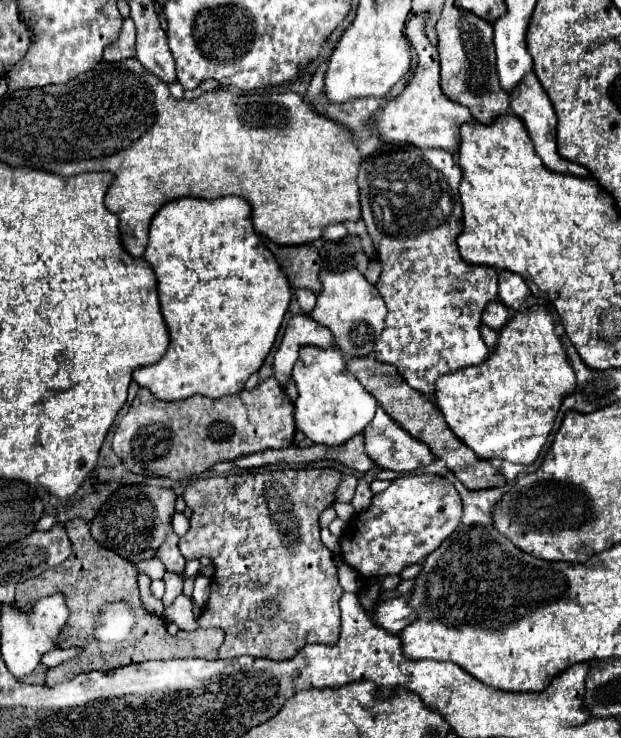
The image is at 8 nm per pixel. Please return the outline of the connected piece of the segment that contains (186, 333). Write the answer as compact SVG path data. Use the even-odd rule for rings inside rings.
M192 196L176 198L172 202L166 202L156 212L156 216L150 222L150 232L148 234L150 234L150 238L148 238L148 248L144 252L144 260L152 266L152 270L156 274L156 280L158 280L158 298L160 298L162 316L166 320L166 326L168 326L168 332L170 332L170 344L168 352L162 356L160 362L136 368L134 370L134 380L138 382L138 386L148 388L154 396L158 396L158 400L166 400L166 402L184 400L184 398L190 398L194 394L200 394L200 396L206 396L206 398L212 398L212 400L218 400L218 398L228 396L228 394L238 394L240 390L244 390L244 384L250 378L250 374L256 372L262 366L264 358L268 356L268 352L270 352L270 348L276 340L278 328L282 324L284 312L288 308L288 302L290 302L290 286L288 286L288 280L286 280L284 272L280 272L280 268L276 264L276 258L272 256L272 252L264 246L264 242L260 240L260 236L252 228L250 204L246 204L246 200L242 200L238 196L224 196L224 198L216 198L216 200L204 200L204 198L192 198Z

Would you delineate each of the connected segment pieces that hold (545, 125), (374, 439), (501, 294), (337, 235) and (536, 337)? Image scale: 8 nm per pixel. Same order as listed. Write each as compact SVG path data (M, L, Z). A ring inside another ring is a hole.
M532 74L528 76L528 80L524 80L524 84L520 84L520 92L516 92L516 96L512 96L510 100L510 108L514 110L514 114L518 118L522 118L528 134L530 134L530 140L534 144L534 150L536 154L540 156L540 160L544 162L544 166L552 172L558 172L558 174L570 174L570 176L578 176L578 178L586 178L588 172L584 166L580 164L574 164L570 160L564 160L560 158L558 150L556 150L556 114L554 114L554 106L548 98L548 94L544 92L544 88L540 86L538 78Z
M378 406L374 420L368 424L368 428L364 428L362 434L364 434L366 454L376 464L376 468L408 472L408 470L416 470L420 466L426 466L434 460L428 446L424 442L418 442L416 438L412 438L404 428L400 428L400 424L394 424L394 420L386 414L386 410L382 406Z
M498 270L498 298L512 310L518 310L528 294L524 280L508 270Z
M332 224L332 226L324 228L322 240L340 240L340 238L344 238L346 234L348 234L348 232L346 232L346 228L344 228L342 224Z
M532 306L526 308L524 312L518 310L510 318L510 322L506 322L498 330L498 340L494 350L480 366L470 366L450 374L442 374L436 380L434 398L450 430L464 444L468 444L468 448L478 458L482 460L500 458L514 464L532 464L538 458L552 430L562 398L572 390L574 390L574 372L570 368L566 352L562 350L560 338L554 332L552 316L544 306Z

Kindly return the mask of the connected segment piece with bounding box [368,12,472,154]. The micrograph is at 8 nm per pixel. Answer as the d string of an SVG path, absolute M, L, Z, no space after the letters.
M428 12L412 14L406 22L406 40L416 50L418 64L414 70L414 76L398 94L394 100L388 100L382 104L378 112L374 112L372 120L368 122L370 132L376 134L382 142L406 142L414 144L418 148L444 148L452 154L456 154L458 142L460 142L460 124L472 122L472 114L468 108L462 108L460 104L448 100L440 90L440 62L436 46L426 36L426 24L428 24Z

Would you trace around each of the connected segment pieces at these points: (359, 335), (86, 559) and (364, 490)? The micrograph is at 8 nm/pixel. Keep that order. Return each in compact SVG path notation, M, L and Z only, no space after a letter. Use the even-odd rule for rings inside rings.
M356 268L344 272L322 270L320 282L322 282L322 290L318 294L316 306L310 316L332 332L336 348L340 348L346 358L372 356L372 348L380 338L380 332L384 328L384 316L386 316L386 304L378 288L370 284L364 278L364 274L358 272Z
M70 520L66 522L66 528L72 542L70 558L58 564L56 568L48 568L48 572L42 572L32 580L16 584L16 602L20 602L20 606L26 606L30 600L50 596L56 590L64 592L66 604L70 608L70 622L60 638L60 648L70 648L70 646L84 648L82 656L68 660L48 672L46 676L48 686L72 680L80 672L112 670L124 664L136 664L146 660L218 658L218 648L224 642L224 632L220 632L220 628L208 628L208 630L198 628L194 632L178 632L176 636L170 636L166 632L164 620L148 612L142 612L140 622L136 624L136 616L130 608L140 604L136 568L122 556L116 556L114 552L100 548L88 532L88 522Z
M358 478L358 486L356 486L356 494L350 500L352 508L356 512L362 512L368 508L368 504L372 502L372 492L370 492L370 484L366 482L366 478Z

